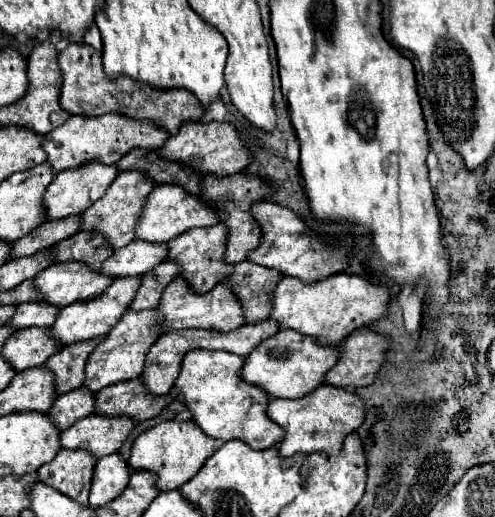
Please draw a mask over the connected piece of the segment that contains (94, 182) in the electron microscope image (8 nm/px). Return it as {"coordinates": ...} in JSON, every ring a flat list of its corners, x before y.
{"coordinates":[[90,161,88,165,80,165,80,169,64,169,64,173,56,175,56,179,52,181,52,185,44,195,48,219,64,219,68,215,84,213,92,203,96,203,106,193,106,189,112,185,116,177,118,177,118,167,100,165,100,161]]}

